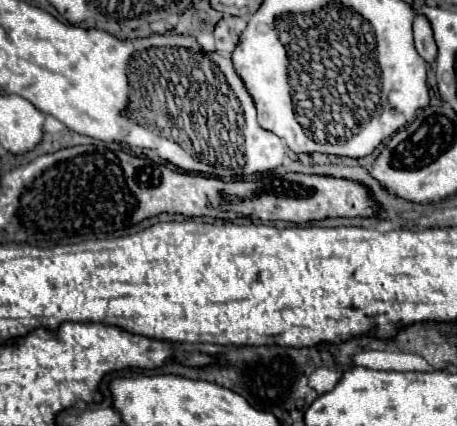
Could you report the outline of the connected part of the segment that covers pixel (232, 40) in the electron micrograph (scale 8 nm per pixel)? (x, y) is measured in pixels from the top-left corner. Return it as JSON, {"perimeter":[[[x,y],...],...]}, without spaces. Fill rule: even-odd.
{"perimeter":[[[223,16],[219,20],[219,24],[215,26],[215,42],[217,42],[217,50],[231,54],[233,48],[239,42],[241,32],[245,30],[247,22],[245,18],[235,18],[235,16]]]}

